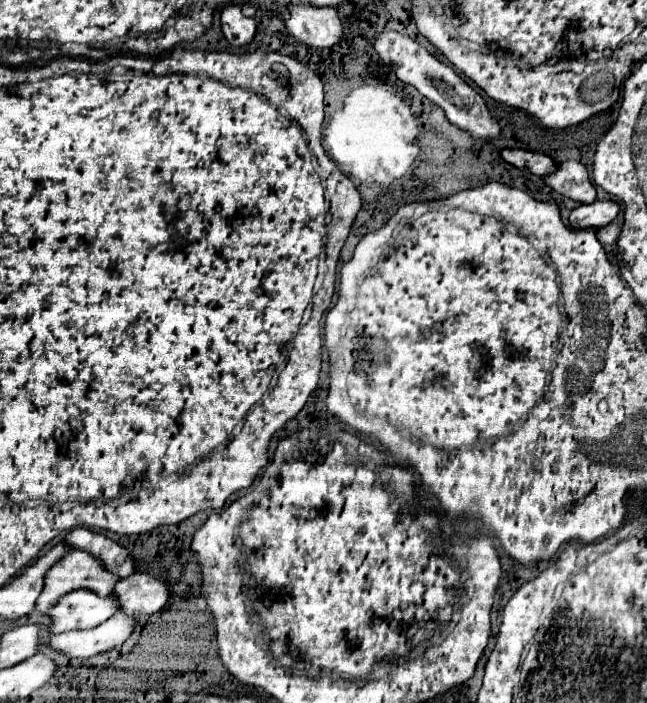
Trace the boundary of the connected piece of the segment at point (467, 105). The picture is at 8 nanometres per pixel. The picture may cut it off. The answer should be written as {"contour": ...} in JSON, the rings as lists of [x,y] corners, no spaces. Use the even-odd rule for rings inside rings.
{"contour":[[[384,28],[376,36],[374,50],[380,54],[380,58],[386,64],[390,64],[394,68],[396,76],[402,82],[414,86],[424,98],[428,98],[436,106],[440,106],[446,112],[446,118],[452,124],[456,124],[458,128],[470,132],[474,138],[494,138],[500,134],[500,126],[494,120],[494,116],[490,114],[490,110],[486,108],[482,96],[464,78],[460,78],[452,66],[446,66],[440,60],[436,60],[424,46],[414,42],[410,36]]]}

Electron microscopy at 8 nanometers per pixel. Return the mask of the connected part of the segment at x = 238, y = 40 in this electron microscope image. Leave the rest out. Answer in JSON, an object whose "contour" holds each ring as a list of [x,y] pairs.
{"contour":[[[226,6],[220,10],[220,24],[226,40],[232,46],[244,46],[252,42],[254,32],[256,32],[256,22],[254,18],[248,18],[242,14],[240,6]]]}

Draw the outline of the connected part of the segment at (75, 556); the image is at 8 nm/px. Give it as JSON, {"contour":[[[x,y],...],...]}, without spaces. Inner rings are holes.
{"contour":[[[68,552],[44,576],[44,590],[36,600],[40,614],[48,612],[60,596],[76,588],[88,588],[98,596],[108,596],[116,584],[116,576],[102,568],[102,564],[86,552]]]}

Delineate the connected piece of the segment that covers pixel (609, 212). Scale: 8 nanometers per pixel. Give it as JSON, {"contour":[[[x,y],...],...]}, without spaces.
{"contour":[[[596,200],[592,204],[580,204],[570,212],[572,228],[598,228],[610,224],[620,212],[620,206],[612,200]]]}

